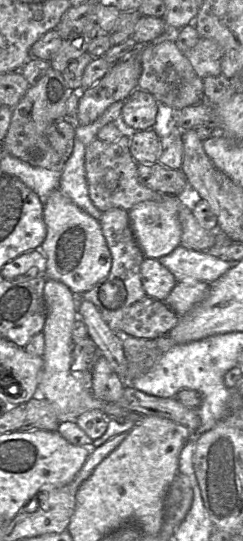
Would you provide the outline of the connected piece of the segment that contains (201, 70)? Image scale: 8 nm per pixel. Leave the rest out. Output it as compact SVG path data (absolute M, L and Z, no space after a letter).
M201 38L191 50L183 54L201 79L222 74L222 50L214 40Z

